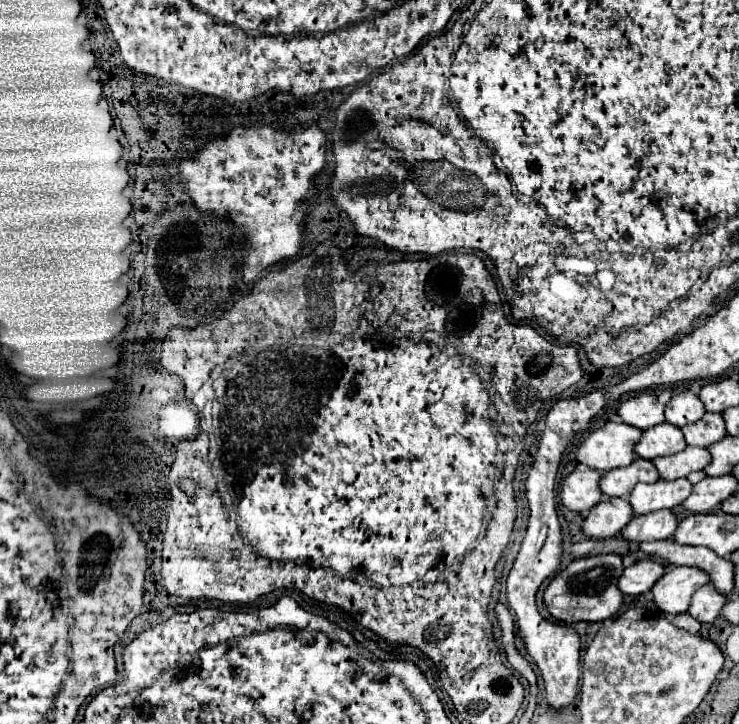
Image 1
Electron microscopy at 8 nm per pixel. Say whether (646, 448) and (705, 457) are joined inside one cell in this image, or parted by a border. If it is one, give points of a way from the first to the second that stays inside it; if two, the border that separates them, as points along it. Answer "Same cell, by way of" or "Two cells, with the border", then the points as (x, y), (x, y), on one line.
Two cells, with the border (653, 461), (655, 458), (658, 457), (668, 456), (671, 454), (676, 454), (677, 452), (682, 452), (688, 445)

